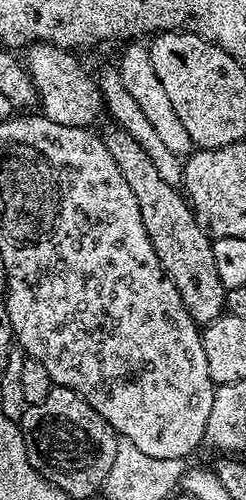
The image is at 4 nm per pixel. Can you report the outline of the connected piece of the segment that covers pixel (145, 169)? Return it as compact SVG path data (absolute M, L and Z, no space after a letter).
M109 124L102 130L106 151L114 155L118 171L122 171L126 183L130 183L154 249L158 251L160 262L172 282L178 287L182 303L188 308L188 313L196 320L197 325L207 327L218 320L226 309L226 288L219 278L218 267L215 266L213 238L196 216L196 210L192 208L187 196L177 186L162 179L158 167L154 167L154 159L150 159L142 143L138 143L134 135L127 133L118 124Z

